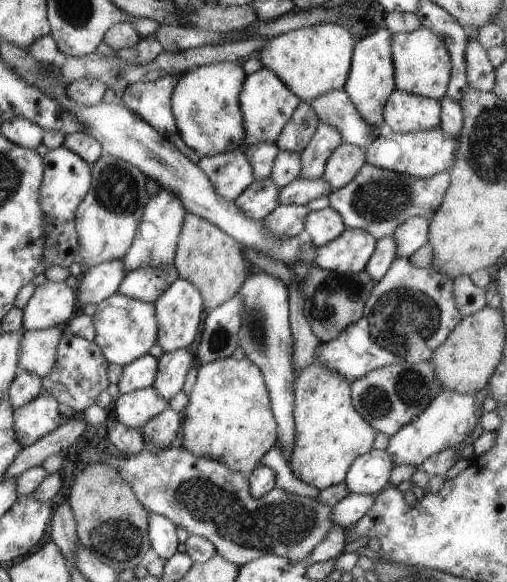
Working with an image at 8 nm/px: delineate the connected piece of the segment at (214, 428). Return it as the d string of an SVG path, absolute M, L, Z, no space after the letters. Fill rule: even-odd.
M231 356L204 363L199 366L197 371L196 383L189 395L184 417L182 417L183 441L181 448L196 457L212 458L212 461L226 465L228 469L238 471L244 477L248 477L256 467L261 465L262 457L266 452L277 445L278 424L272 413L264 375L252 361L248 361L246 358L238 361Z

